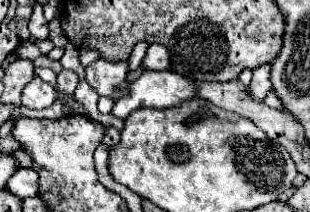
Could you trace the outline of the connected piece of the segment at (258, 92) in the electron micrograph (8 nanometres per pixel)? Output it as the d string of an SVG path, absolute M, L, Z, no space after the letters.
M272 61L270 63L264 63L260 65L258 69L254 69L252 73L252 83L248 87L248 91L252 91L250 95L256 97L258 101L264 99L264 95L272 89L272 83L270 83L270 67L272 67Z

